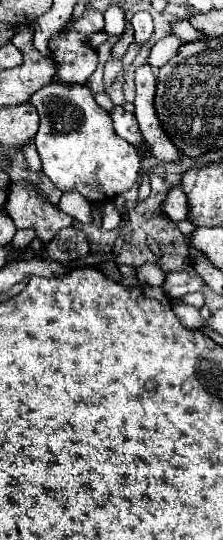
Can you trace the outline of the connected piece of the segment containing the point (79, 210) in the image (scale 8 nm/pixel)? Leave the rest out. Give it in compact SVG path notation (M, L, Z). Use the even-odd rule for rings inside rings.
M64 192L60 206L58 206L64 214L72 216L74 220L80 220L84 224L92 222L92 214L90 214L90 202L86 198L82 198L82 194L78 192Z

